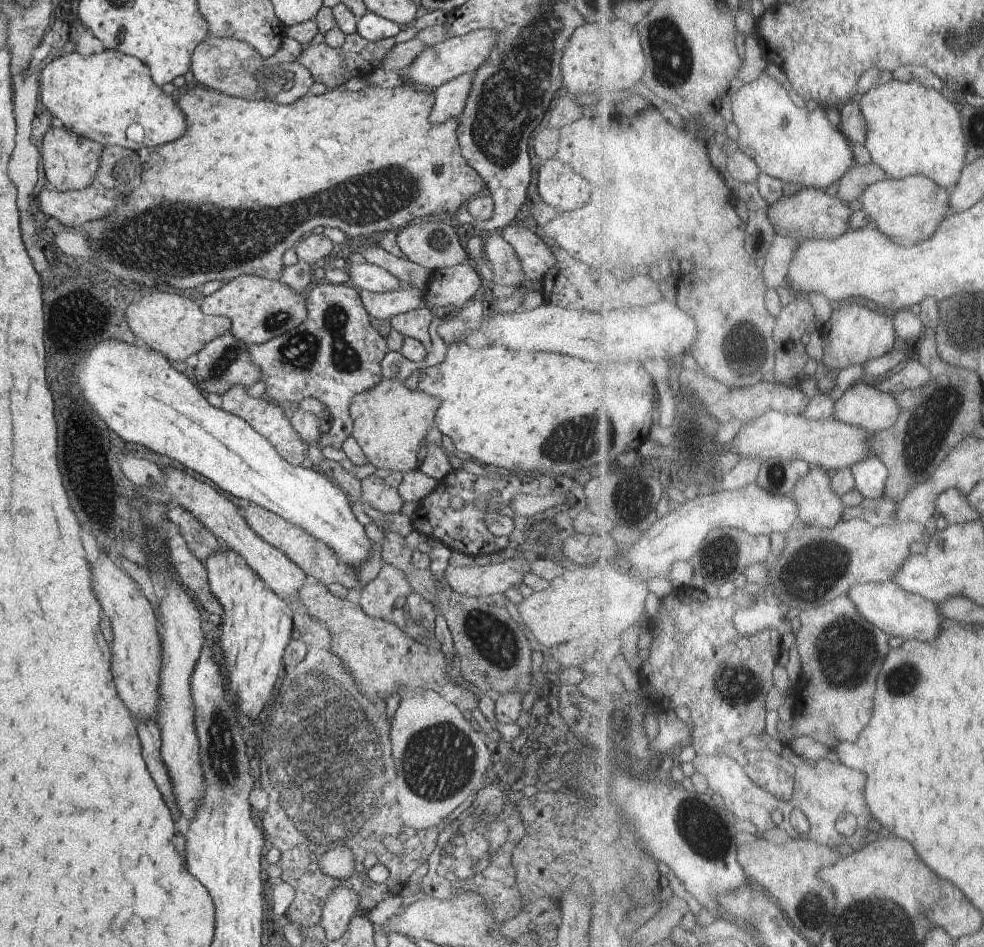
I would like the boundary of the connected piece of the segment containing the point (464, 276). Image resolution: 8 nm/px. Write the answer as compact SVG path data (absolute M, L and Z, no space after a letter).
M471 261L435 271L423 298L430 307L446 307L448 313L460 311L474 300L474 294L482 284L478 275Z

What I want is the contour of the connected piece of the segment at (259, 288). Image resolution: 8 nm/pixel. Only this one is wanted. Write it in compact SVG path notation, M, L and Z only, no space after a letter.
M244 274L224 282L219 290L205 297L201 310L206 315L230 318L230 332L247 346L262 344L300 326L306 320L306 293L298 294L284 282Z

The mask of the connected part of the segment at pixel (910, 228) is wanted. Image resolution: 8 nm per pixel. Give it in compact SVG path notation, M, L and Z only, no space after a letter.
M914 175L905 179L890 179L868 188L861 202L871 224L888 234L894 242L905 247L913 247L926 242L938 234L940 226L954 212L952 208L953 190L944 188L930 176Z

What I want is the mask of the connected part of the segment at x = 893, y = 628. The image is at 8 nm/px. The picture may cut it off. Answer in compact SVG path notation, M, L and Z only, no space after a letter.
M898 582L856 584L848 596L858 604L860 612L871 620L872 624L892 636L904 641L920 639L927 643L934 642L942 636L946 619L942 618L940 603L906 590Z

